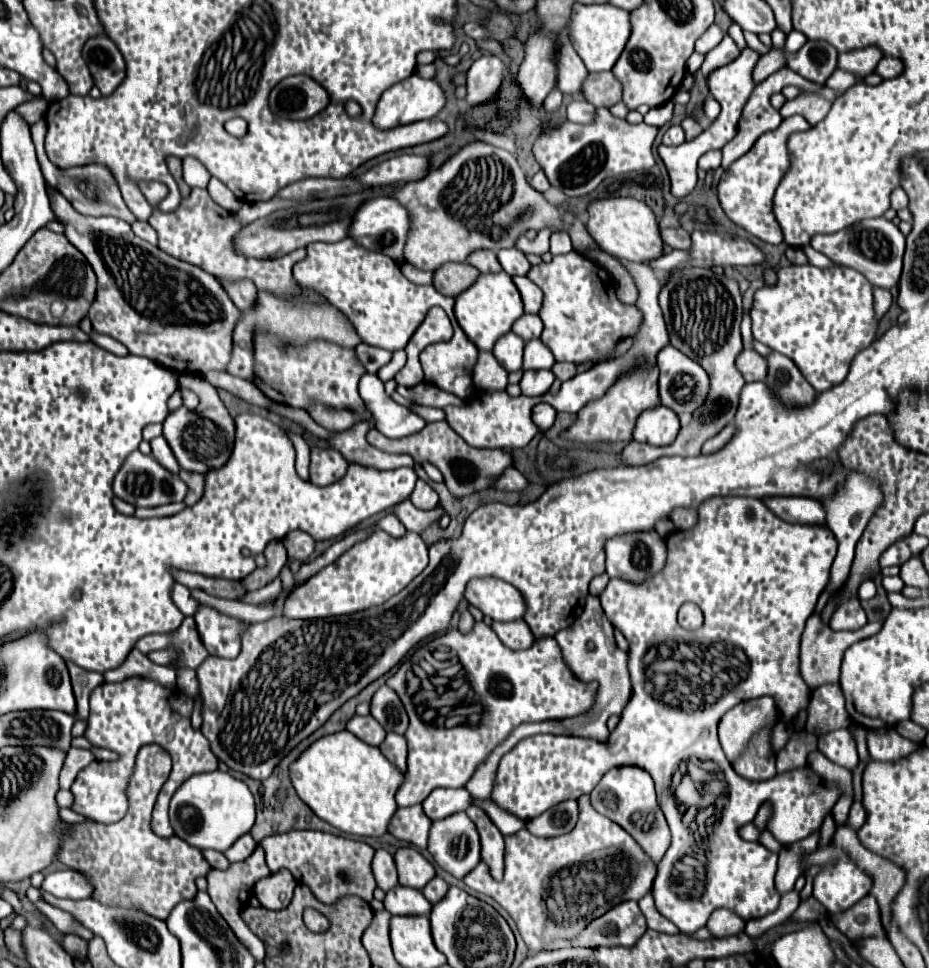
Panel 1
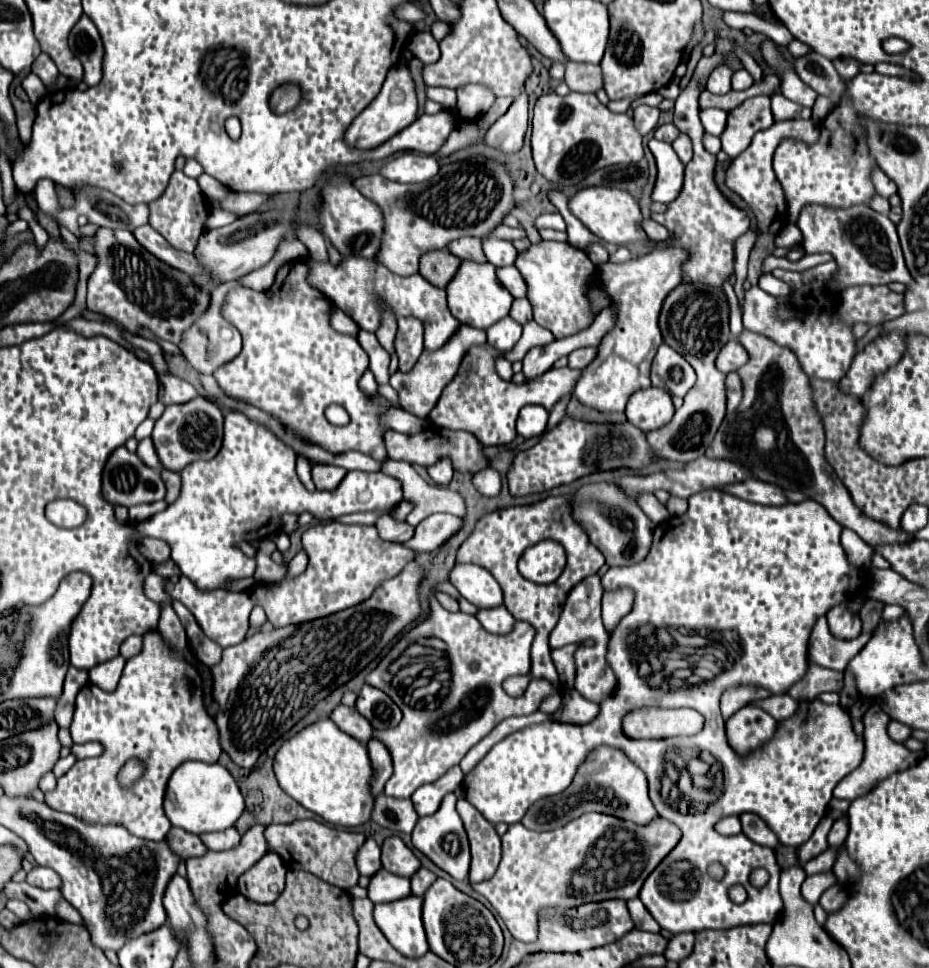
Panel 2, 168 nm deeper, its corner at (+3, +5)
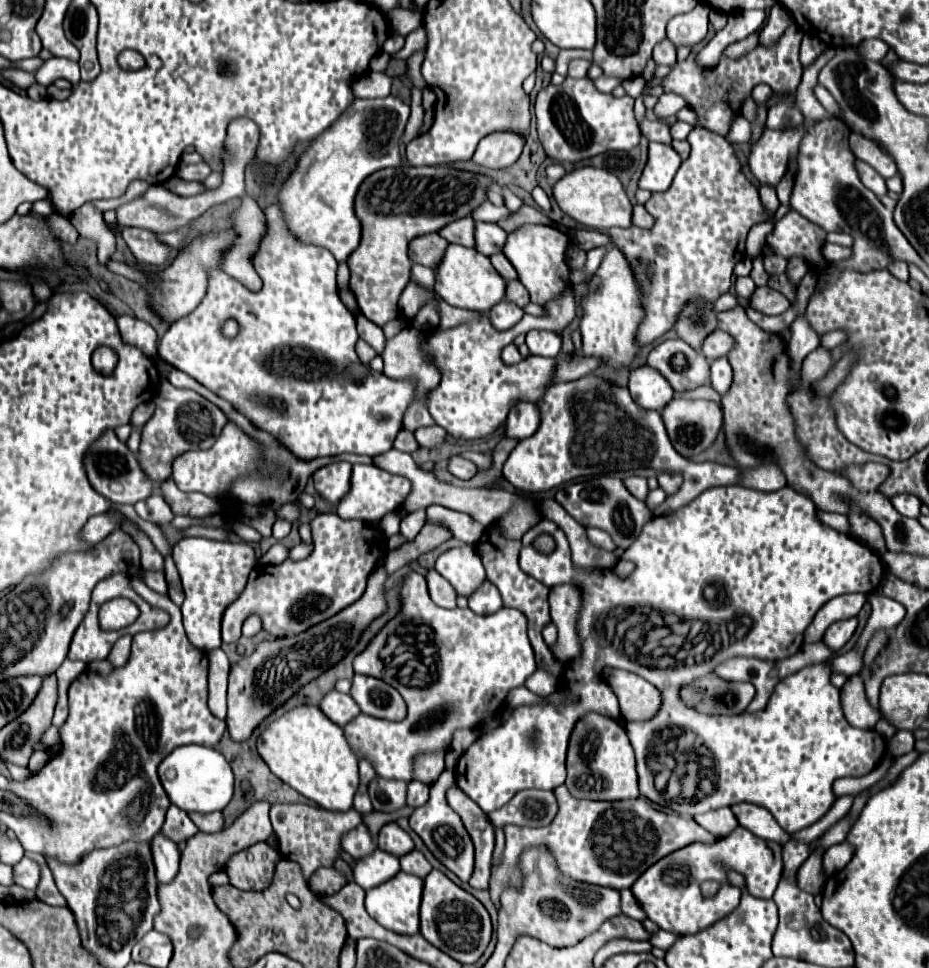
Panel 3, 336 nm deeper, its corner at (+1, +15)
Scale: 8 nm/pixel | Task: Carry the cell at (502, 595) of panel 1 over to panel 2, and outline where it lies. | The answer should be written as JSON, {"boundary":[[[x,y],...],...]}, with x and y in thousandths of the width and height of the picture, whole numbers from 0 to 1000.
{"boundary":[[[490,584],[485,602],[492,611],[516,629],[531,629],[541,625],[541,611],[535,598],[516,584]]]}

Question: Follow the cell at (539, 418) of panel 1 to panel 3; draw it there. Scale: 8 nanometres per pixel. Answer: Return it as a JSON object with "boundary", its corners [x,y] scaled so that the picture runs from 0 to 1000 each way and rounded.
{"boundary":[[[561,414],[557,416],[544,435],[544,449],[552,454],[567,454],[572,451],[580,441],[580,423],[576,416]]]}

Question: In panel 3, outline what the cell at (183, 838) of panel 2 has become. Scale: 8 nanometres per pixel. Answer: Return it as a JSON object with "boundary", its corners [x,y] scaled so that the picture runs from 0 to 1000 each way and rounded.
{"boundary":[[[184,832],[180,836],[180,844],[178,844],[178,852],[175,852],[175,863],[182,865],[188,871],[201,869],[203,865],[208,865],[214,856],[208,852],[208,848],[203,846],[203,842],[197,836],[191,836],[191,832]]]}

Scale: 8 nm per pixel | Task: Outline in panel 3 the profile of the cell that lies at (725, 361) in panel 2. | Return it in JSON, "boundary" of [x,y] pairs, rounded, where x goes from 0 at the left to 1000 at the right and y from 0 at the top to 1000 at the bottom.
{"boundary":[[[770,340],[767,344],[763,344],[763,348],[759,348],[757,356],[755,356],[755,365],[767,373],[772,369],[780,369],[785,365],[785,361],[789,358],[789,350],[776,342],[776,340]]]}

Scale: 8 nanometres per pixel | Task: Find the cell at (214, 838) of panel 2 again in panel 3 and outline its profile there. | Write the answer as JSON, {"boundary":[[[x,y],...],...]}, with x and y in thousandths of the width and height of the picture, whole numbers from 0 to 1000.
{"boundary":[[[236,838],[229,840],[203,840],[206,848],[221,861],[234,861],[240,856],[240,842]]]}

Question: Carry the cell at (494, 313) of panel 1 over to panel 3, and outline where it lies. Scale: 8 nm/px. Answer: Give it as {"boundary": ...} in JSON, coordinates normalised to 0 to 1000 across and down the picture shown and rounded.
{"boundary":[[[483,253],[479,257],[479,263],[475,265],[475,272],[468,278],[468,303],[488,317],[505,321],[526,321],[531,315],[541,311],[544,290],[531,278],[531,274],[526,274],[526,268],[522,263],[498,253]]]}

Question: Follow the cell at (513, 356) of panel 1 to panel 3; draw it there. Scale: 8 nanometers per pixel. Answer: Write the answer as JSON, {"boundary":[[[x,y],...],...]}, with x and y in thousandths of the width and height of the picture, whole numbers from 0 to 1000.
{"boundary":[[[541,309],[539,313],[535,313],[535,315],[526,321],[526,330],[529,330],[531,338],[533,338],[533,340],[539,340],[539,342],[552,338],[552,334],[557,334],[563,325],[565,325],[563,319],[557,317],[557,315],[552,315],[552,313],[546,311],[546,309]]]}

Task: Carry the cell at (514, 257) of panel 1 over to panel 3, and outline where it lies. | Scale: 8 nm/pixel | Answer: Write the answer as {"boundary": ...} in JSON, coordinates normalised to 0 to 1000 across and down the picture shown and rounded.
{"boundary":[[[511,230],[511,257],[520,263],[539,261],[546,241],[535,230]]]}

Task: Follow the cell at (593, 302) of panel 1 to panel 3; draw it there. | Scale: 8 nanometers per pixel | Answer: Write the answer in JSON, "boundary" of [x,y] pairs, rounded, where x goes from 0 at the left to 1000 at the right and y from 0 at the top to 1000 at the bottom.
{"boundary":[[[561,232],[546,243],[541,263],[557,280],[557,288],[567,296],[572,311],[587,315],[593,307],[600,307],[612,294],[612,274],[608,270],[608,259],[612,255],[612,245],[597,235],[589,232]]]}

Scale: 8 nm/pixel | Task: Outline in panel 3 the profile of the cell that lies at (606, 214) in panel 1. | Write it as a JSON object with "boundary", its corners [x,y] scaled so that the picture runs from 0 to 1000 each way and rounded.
{"boundary":[[[623,173],[612,179],[608,179],[597,191],[595,191],[595,204],[604,218],[619,226],[621,230],[643,237],[643,239],[653,239],[658,235],[677,235],[679,232],[679,210],[673,201],[673,195],[668,187],[643,173]]]}

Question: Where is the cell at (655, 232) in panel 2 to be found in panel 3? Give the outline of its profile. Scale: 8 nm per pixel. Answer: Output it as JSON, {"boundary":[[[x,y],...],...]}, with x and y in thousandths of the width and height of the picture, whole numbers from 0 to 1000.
{"boundary":[[[681,212],[679,226],[681,226],[681,232],[686,232],[686,235],[701,235],[703,232],[703,224],[694,218],[692,212]]]}

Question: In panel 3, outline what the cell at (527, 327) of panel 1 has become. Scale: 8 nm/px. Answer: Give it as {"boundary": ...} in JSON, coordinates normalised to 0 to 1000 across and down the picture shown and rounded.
{"boundary":[[[550,288],[550,290],[546,290],[544,309],[546,309],[546,311],[552,311],[552,313],[557,313],[559,317],[565,317],[565,315],[569,313],[569,303],[567,303],[567,299],[561,294],[561,290],[557,290],[557,288]]]}

